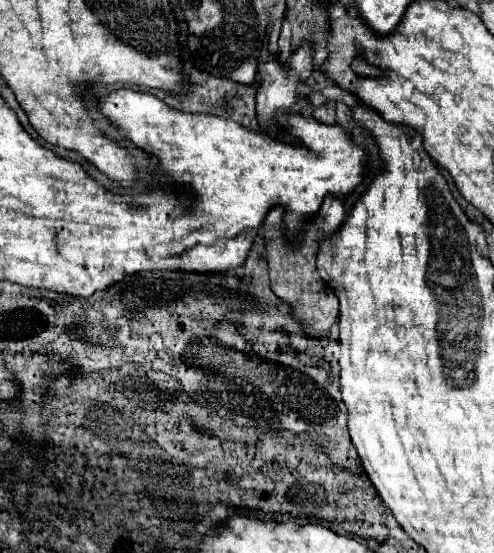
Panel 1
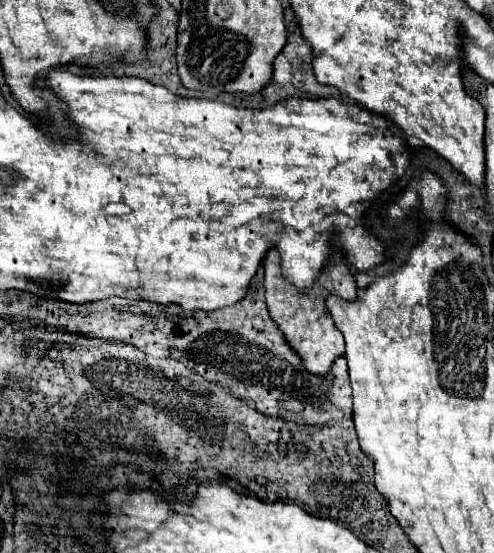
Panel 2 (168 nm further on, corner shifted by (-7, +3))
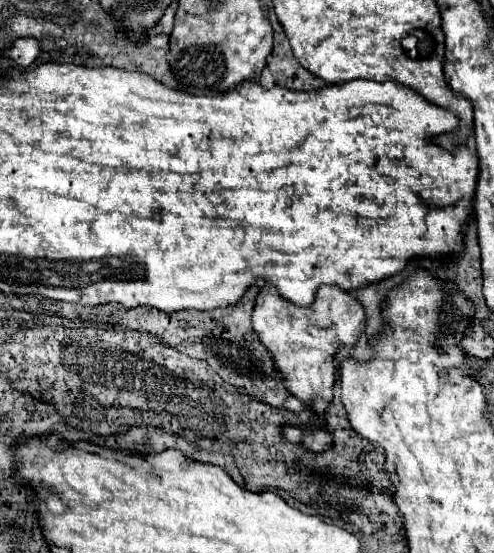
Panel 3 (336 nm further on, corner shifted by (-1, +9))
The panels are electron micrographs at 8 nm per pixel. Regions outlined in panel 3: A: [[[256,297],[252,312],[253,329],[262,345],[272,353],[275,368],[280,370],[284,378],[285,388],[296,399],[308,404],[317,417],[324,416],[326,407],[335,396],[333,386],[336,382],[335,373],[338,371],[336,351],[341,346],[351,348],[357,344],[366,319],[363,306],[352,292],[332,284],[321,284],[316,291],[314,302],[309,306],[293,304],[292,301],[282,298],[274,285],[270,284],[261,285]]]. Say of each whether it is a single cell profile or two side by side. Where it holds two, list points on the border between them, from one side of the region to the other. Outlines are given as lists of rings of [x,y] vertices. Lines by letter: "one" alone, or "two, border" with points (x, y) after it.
A: one

